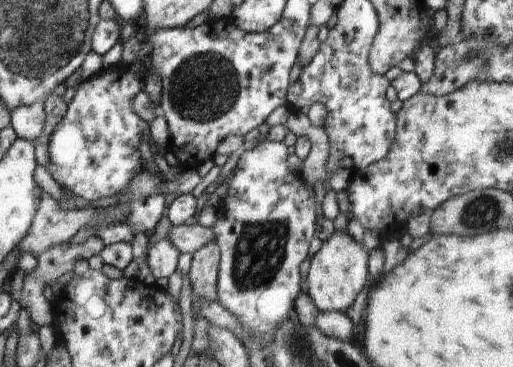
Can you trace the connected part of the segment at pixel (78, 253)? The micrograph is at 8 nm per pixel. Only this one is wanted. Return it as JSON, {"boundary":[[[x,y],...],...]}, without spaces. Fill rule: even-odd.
{"boundary":[[[89,236],[85,242],[81,244],[55,244],[51,248],[47,248],[38,258],[37,266],[31,272],[25,273],[23,282],[23,290],[21,292],[20,304],[29,312],[32,322],[39,328],[42,326],[53,325],[54,319],[51,306],[49,306],[48,297],[44,296],[44,291],[47,286],[51,286],[57,282],[58,278],[63,274],[73,273],[75,262],[79,258],[90,259],[96,254],[100,254],[105,244],[101,238],[97,236]]]}

